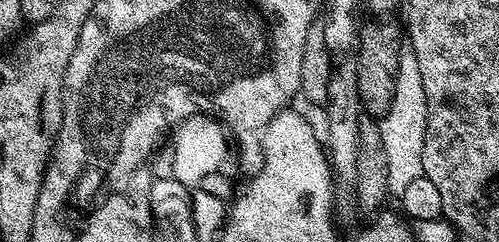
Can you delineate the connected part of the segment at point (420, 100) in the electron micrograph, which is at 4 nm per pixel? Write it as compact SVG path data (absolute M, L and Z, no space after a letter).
M410 47L399 54L397 87L393 91L393 103L382 117L379 130L381 143L385 143L385 163L389 167L389 194L400 199L413 179L423 176L421 151L425 151L425 123L427 122L427 100L425 83L421 83L421 67L417 67L417 55Z

